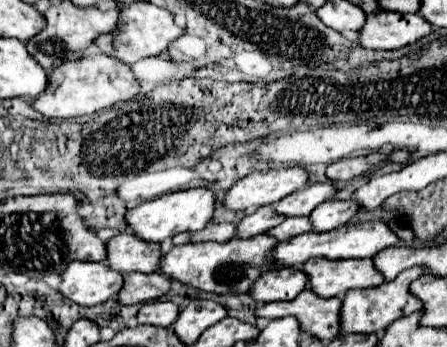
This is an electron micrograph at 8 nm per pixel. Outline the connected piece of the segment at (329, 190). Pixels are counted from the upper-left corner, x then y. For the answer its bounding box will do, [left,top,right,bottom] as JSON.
[273,182,335,218]

